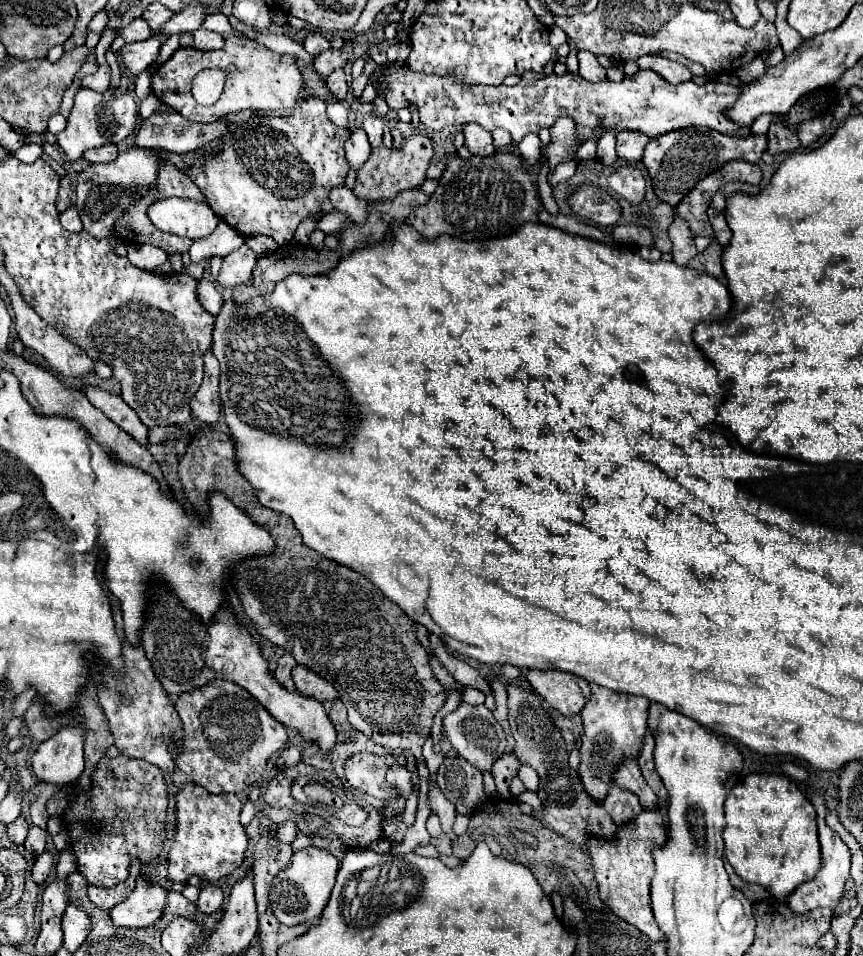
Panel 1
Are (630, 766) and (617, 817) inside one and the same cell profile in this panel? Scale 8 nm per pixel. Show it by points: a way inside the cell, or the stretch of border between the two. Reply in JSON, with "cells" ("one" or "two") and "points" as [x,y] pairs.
{"cells":"two","points":[[613,782],[622,789],[631,791],[636,795],[643,810]]}

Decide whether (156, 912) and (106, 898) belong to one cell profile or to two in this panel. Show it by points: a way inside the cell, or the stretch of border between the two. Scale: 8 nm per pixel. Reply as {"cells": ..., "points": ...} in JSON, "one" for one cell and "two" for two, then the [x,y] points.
{"cells":"two","points":[[109,911],[118,903],[125,901],[132,894],[132,891],[134,891],[134,889],[136,888],[138,877],[143,874]]}

